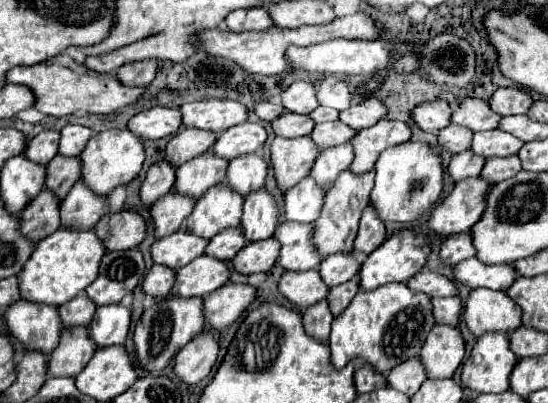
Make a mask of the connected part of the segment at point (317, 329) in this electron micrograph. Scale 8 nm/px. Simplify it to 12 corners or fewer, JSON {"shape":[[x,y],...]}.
{"shape":[[327,301],[303,311],[305,333],[327,343],[333,315]]}

